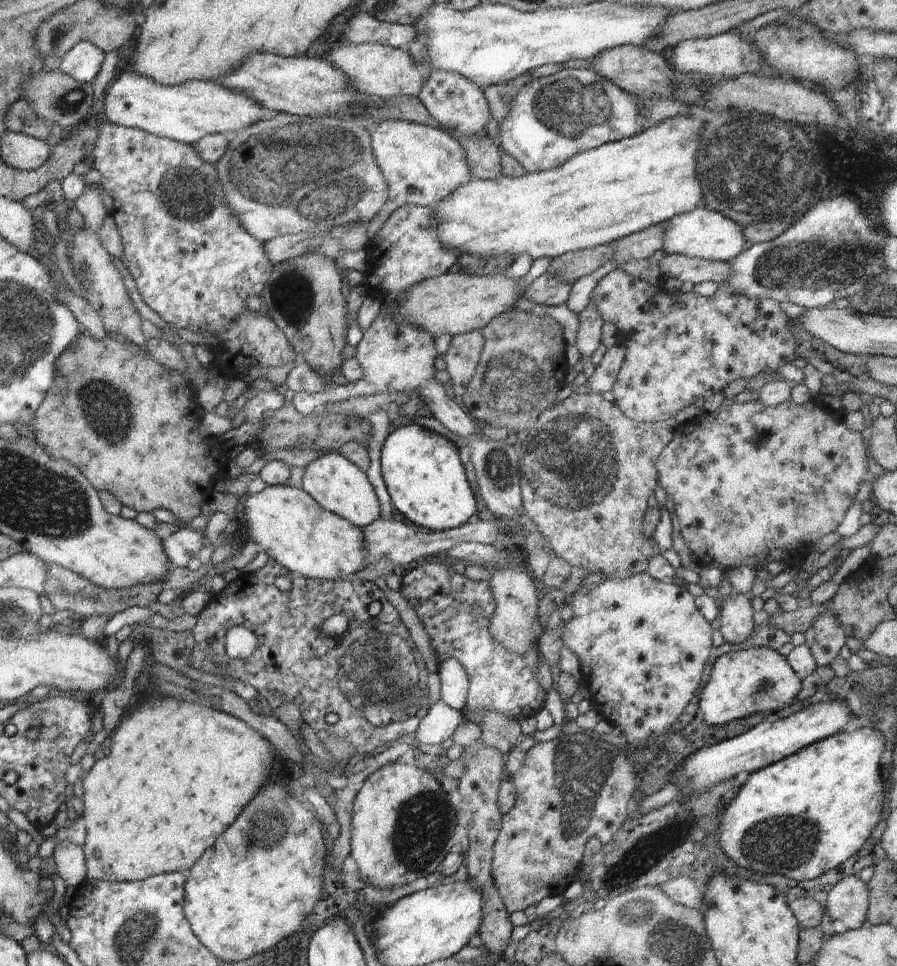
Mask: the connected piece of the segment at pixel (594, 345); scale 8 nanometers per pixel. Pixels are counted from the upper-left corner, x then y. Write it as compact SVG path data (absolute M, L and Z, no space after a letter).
M592 301L586 304L586 308L577 317L580 320L580 330L578 330L575 344L580 352L582 363L585 364L583 373L588 378L594 374L594 368L591 366L590 360L592 360L594 352L601 346L604 323Z

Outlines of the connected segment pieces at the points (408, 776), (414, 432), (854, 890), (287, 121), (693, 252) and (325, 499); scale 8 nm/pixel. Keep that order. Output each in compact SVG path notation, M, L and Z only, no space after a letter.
M395 760L369 774L356 791L352 804L350 855L367 884L385 889L389 894L394 887L401 891L413 880L439 871L442 860L452 848L454 841L451 837L457 818L455 810L449 804L449 795L428 770L420 768L414 762L410 764Z
M416 423L394 429L382 446L380 462L392 503L407 522L433 532L442 532L475 519L477 504L459 456L459 448L445 436Z
M858 875L842 878L828 892L825 909L835 921L844 923L847 929L858 929L866 921L868 888Z
M274 113L272 117L252 124L236 135L230 137L228 148L222 154L222 157L214 164L218 182L222 186L224 192L224 200L228 202L228 208L232 210L232 216L236 216L236 220L240 220L240 228L244 228L248 234L254 236L256 240L271 240L276 236L304 234L322 234L322 232L332 232L332 228L340 228L344 224L368 224L388 202L388 182L384 179L383 173L380 171L374 154L370 146L370 129L359 125L356 120L340 119L327 115L309 115L297 116L288 115L287 113Z
M703 206L664 220L664 245L662 249L665 253L677 253L692 258L712 260L712 262L728 263L748 247L743 233L744 230L740 224L736 224L734 220Z
M326 452L304 467L301 488L321 508L348 520L356 528L364 528L381 516L381 505L367 474L340 453Z

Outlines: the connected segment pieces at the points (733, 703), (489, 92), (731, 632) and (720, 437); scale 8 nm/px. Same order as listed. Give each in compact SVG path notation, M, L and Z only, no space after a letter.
M769 646L748 648L716 658L710 680L700 694L699 705L704 722L724 726L753 714L777 712L790 705L801 689L801 679L776 649Z
M526 73L509 82L482 89L487 100L490 115L496 122L502 122L504 118L508 118L508 112L510 112L508 108L510 108L512 100L518 96L516 92L520 92L520 88L524 88L530 82L532 82L532 76L530 73Z
M739 592L730 594L720 605L720 629L724 641L738 644L753 636L756 628L749 597Z
M816 399L801 406L796 406L791 401L776 407L762 406L760 402L754 401L746 404L733 403L726 409L719 407L715 412L702 411L702 415L678 427L672 441L657 461L659 484L667 496L672 496L674 510L680 522L680 534L698 564L715 566L722 572L742 565L757 570L772 562L782 562L786 567L796 568L800 567L802 560L810 554L824 535L836 532L854 502L860 484L868 475L866 441L866 434L849 430Z

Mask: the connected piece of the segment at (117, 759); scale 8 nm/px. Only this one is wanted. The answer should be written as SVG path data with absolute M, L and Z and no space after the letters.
M164 694L150 695L145 699L145 702L140 702L129 716L124 718L124 714L122 715L118 726L109 734L107 744L103 745L107 752L103 752L100 748L94 752L93 758L96 763L83 778L84 813L82 816L86 825L86 843L83 854L86 860L86 877L89 880L137 882L156 874L192 869L196 860L199 860L200 856L208 850L208 846L212 846L214 840L232 824L232 820L238 816L242 806L248 806L252 798L258 796L268 776L272 775L272 765L278 752L258 730L250 728L246 722L223 711L208 708L204 704L178 700Z

